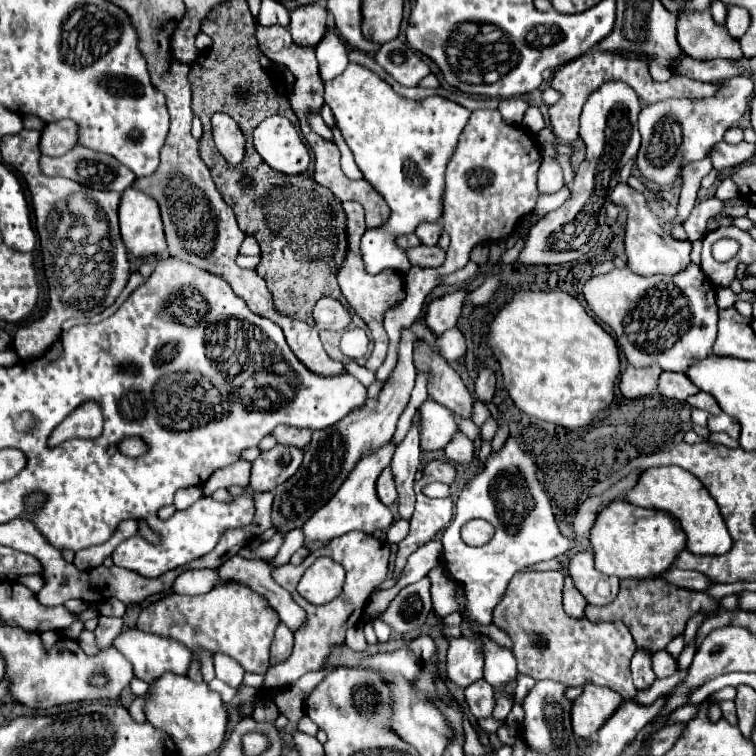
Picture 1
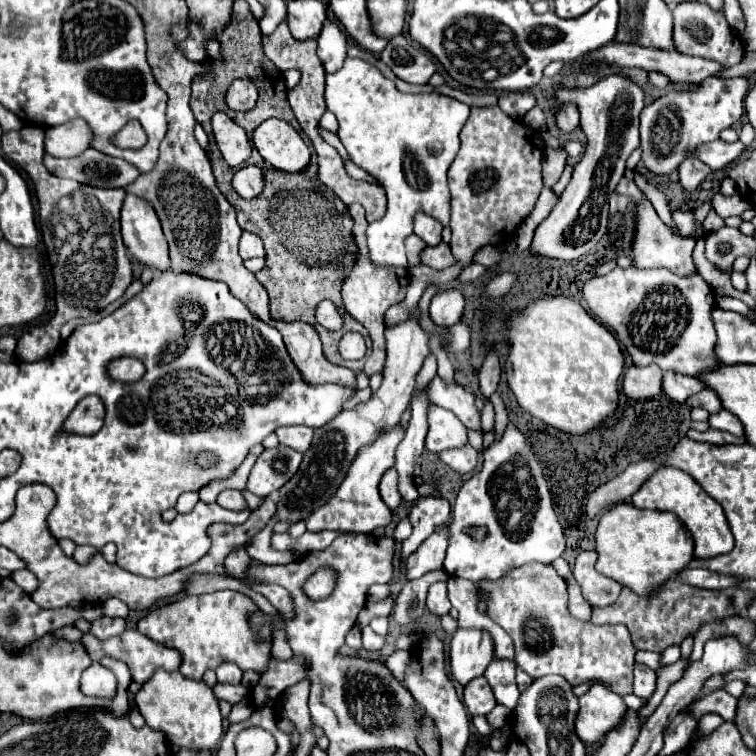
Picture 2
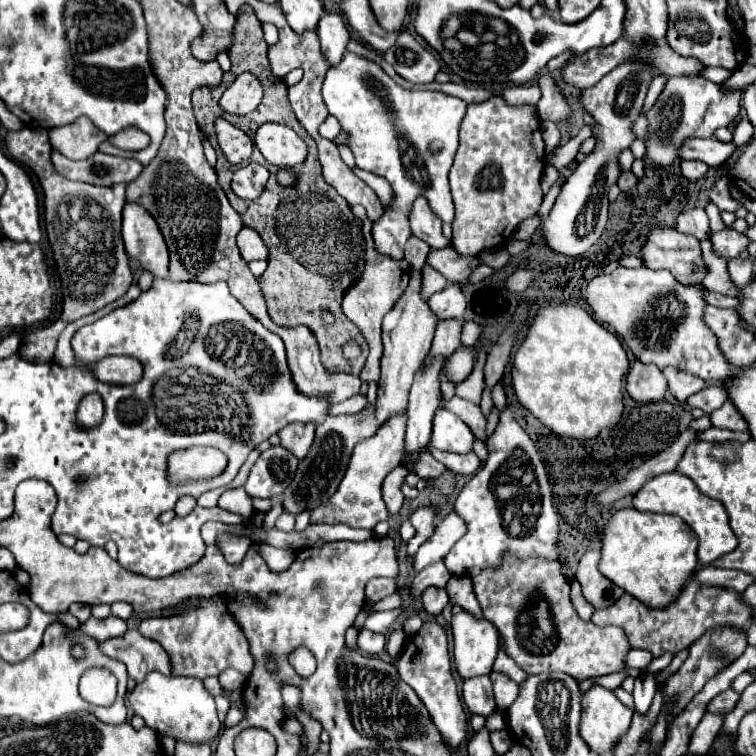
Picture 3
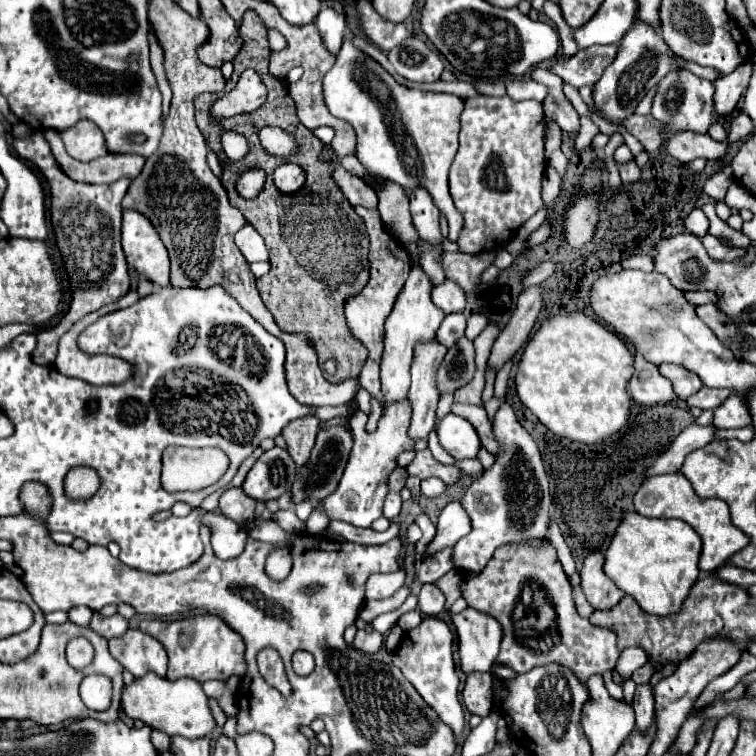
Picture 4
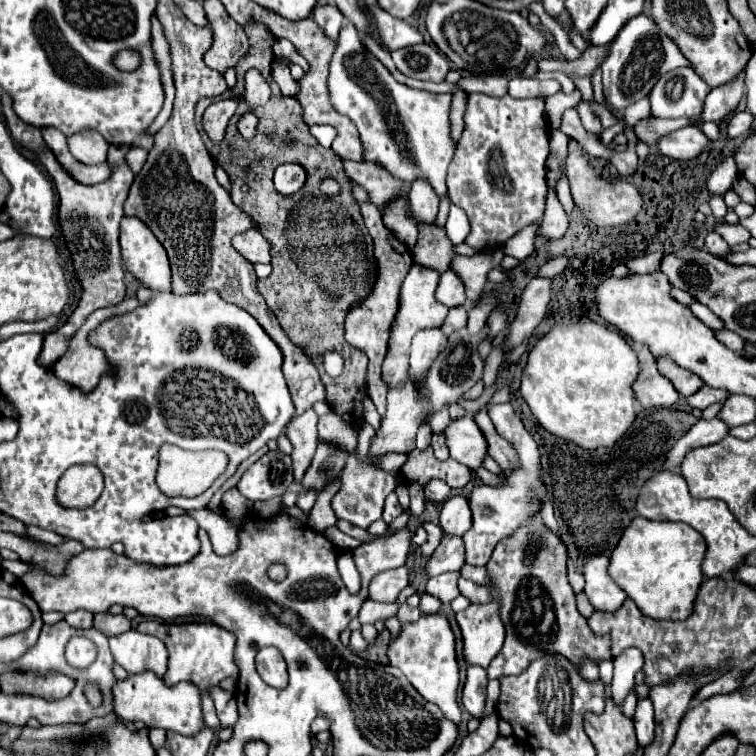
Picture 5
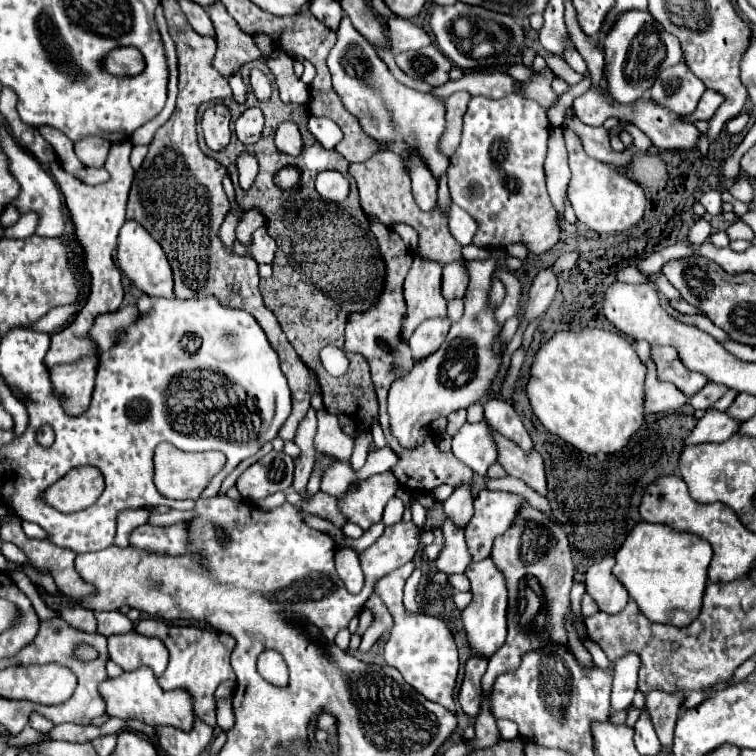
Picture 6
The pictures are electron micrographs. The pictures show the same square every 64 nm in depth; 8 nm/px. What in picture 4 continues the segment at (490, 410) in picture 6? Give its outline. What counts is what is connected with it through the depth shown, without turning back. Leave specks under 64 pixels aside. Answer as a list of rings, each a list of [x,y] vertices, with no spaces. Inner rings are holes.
[[[502,404],[498,408],[494,416],[494,434],[502,442],[502,454],[498,456],[498,462],[494,462],[490,470],[472,482],[460,500],[472,520],[472,530],[454,546],[454,562],[460,572],[480,572],[492,558],[494,550],[502,544],[548,536],[552,504],[548,476],[536,442],[522,428],[510,404]]]

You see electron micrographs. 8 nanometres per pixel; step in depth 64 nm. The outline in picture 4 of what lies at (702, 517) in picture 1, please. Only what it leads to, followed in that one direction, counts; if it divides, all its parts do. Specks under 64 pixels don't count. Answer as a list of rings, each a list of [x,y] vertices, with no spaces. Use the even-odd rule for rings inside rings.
[[[680,472],[646,478],[638,494],[634,496],[634,508],[638,514],[648,516],[648,518],[678,518],[678,520],[688,522],[702,538],[700,570],[708,574],[724,566],[732,554],[736,554],[738,550],[750,544],[750,538],[732,524],[728,504],[724,500],[704,500],[696,496],[690,482]]]

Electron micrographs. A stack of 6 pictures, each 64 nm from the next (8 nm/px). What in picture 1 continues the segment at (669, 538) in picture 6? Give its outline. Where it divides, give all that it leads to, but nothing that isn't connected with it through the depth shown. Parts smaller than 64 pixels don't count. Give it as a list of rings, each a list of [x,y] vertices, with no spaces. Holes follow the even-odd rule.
[[[624,500],[610,502],[596,518],[590,530],[590,542],[596,556],[596,570],[620,580],[646,580],[662,576],[672,568],[674,560],[686,550],[686,534],[680,524],[664,510],[638,508]]]

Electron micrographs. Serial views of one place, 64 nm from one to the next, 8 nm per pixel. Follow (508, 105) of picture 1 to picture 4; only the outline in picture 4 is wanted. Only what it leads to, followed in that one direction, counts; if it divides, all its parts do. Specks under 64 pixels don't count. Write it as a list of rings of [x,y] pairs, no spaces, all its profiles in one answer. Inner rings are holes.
[[[522,78],[522,80],[514,80],[508,86],[508,96],[512,100],[538,100],[542,102],[548,96],[548,86],[542,86],[540,82],[534,82],[530,78]]]

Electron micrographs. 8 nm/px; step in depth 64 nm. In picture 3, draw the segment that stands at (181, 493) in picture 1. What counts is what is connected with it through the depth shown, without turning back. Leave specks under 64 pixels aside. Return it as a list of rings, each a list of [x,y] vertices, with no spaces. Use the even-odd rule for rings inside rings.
[[[182,496],[182,498],[176,502],[174,512],[176,512],[176,516],[186,516],[194,506],[196,506],[196,500],[194,500],[194,498],[190,498],[190,496]]]

